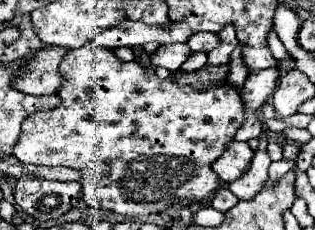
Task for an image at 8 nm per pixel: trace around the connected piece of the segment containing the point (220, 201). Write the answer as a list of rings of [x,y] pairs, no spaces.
[[[221,186],[221,188],[215,192],[215,196],[213,196],[213,204],[211,204],[211,206],[213,206],[215,210],[219,210],[219,212],[227,212],[227,210],[231,210],[237,202],[239,202],[237,196],[231,194],[229,188]]]

